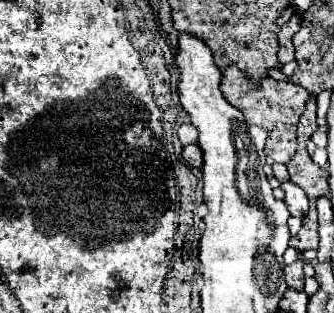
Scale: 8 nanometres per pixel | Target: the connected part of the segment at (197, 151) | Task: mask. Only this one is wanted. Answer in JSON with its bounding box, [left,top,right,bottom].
[183,144,203,168]

